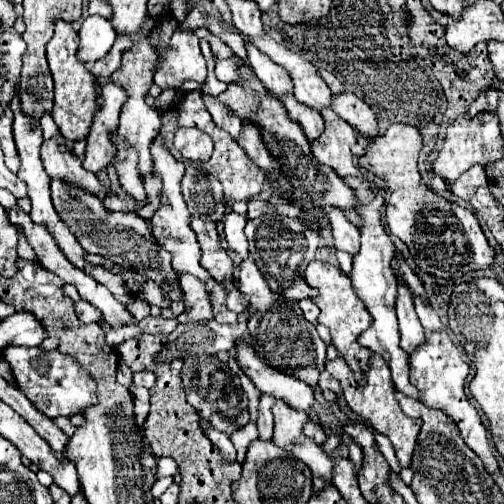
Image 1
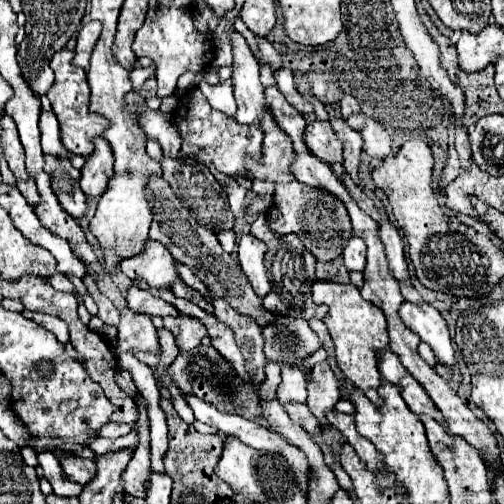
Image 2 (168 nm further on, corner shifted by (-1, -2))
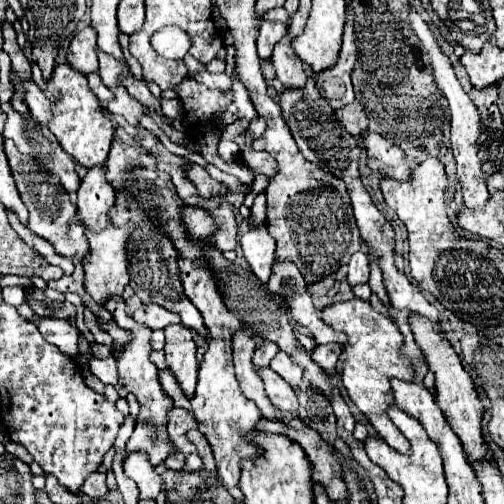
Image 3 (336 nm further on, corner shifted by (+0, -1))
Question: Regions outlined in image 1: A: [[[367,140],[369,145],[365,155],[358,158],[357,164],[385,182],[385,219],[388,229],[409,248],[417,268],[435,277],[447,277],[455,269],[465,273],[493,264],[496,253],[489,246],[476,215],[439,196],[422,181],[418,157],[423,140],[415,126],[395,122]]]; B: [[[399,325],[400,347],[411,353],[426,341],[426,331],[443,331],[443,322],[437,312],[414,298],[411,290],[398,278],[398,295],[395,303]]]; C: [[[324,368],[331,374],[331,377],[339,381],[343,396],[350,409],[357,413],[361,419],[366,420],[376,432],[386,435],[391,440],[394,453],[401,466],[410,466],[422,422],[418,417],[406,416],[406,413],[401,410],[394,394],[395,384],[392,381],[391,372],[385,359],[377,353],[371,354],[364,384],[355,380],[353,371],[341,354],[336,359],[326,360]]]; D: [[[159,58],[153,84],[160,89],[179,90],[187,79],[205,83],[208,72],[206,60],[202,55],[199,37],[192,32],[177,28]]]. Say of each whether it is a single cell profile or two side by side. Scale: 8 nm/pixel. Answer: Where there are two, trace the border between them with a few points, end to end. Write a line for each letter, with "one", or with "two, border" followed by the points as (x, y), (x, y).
A: one
B: two, border (414, 298), (414, 311), (420, 324), (426, 330)
C: one
D: one

